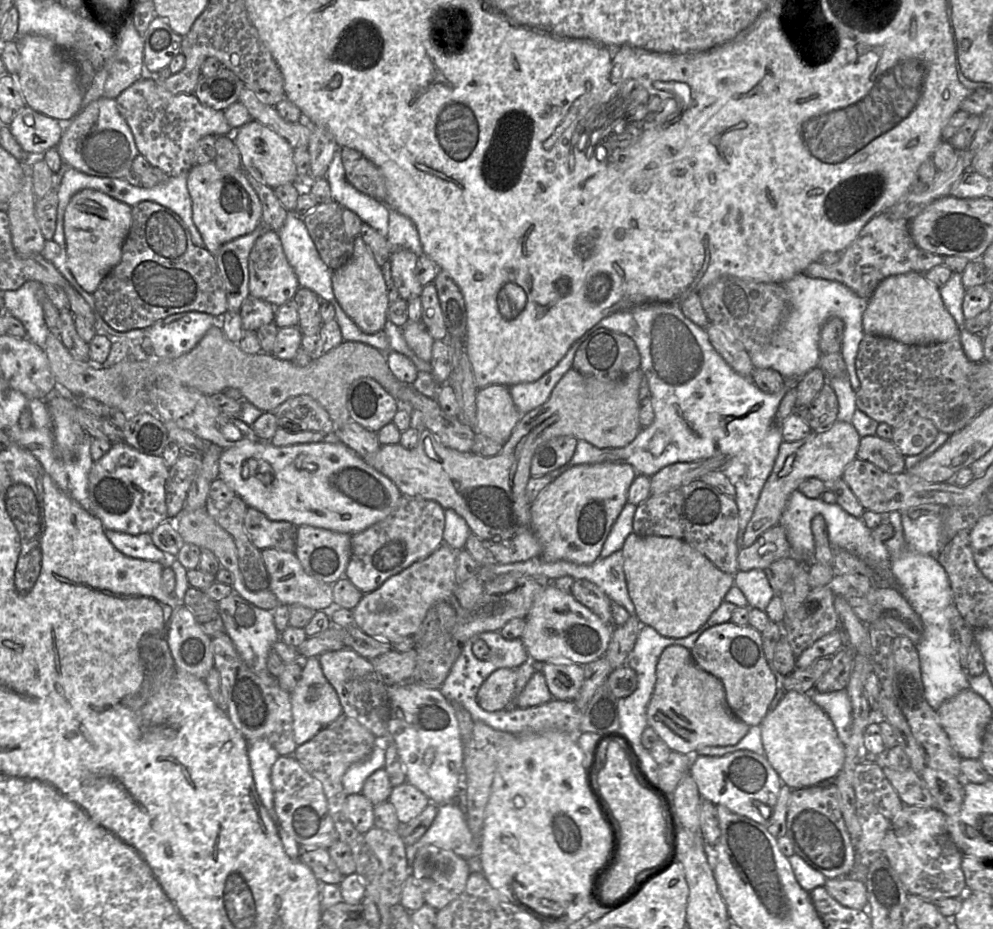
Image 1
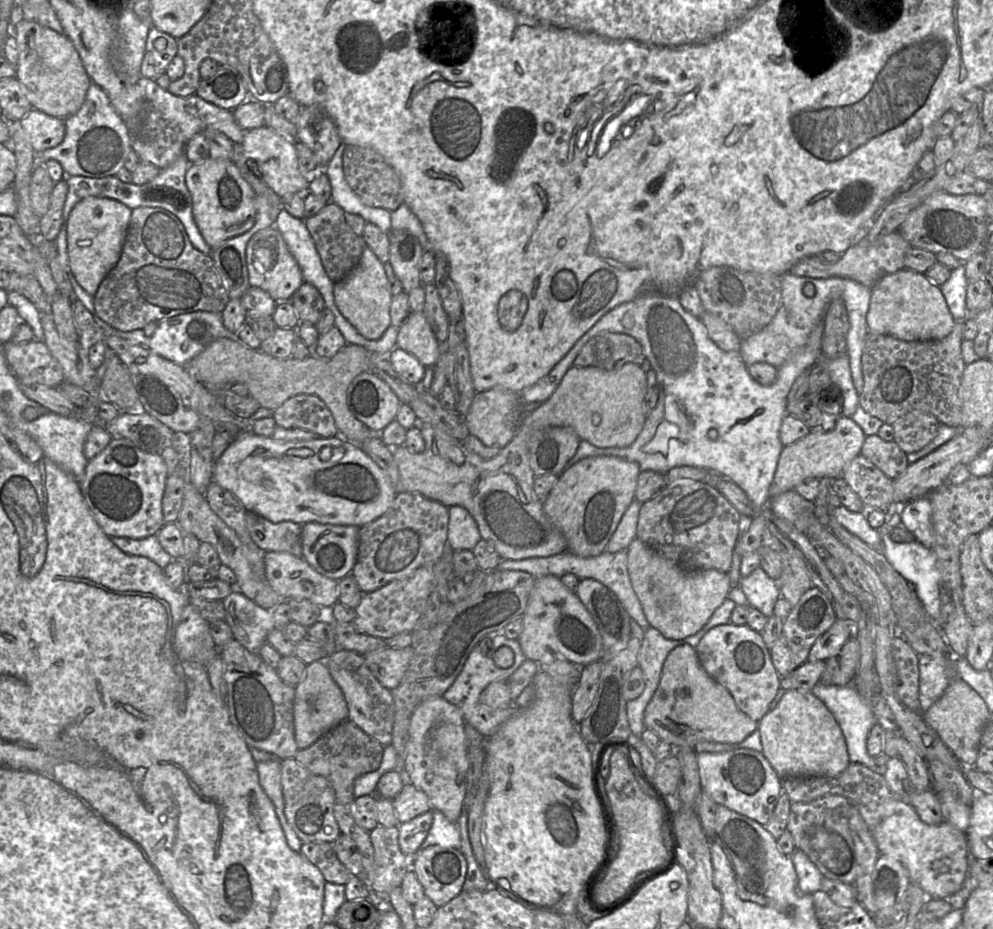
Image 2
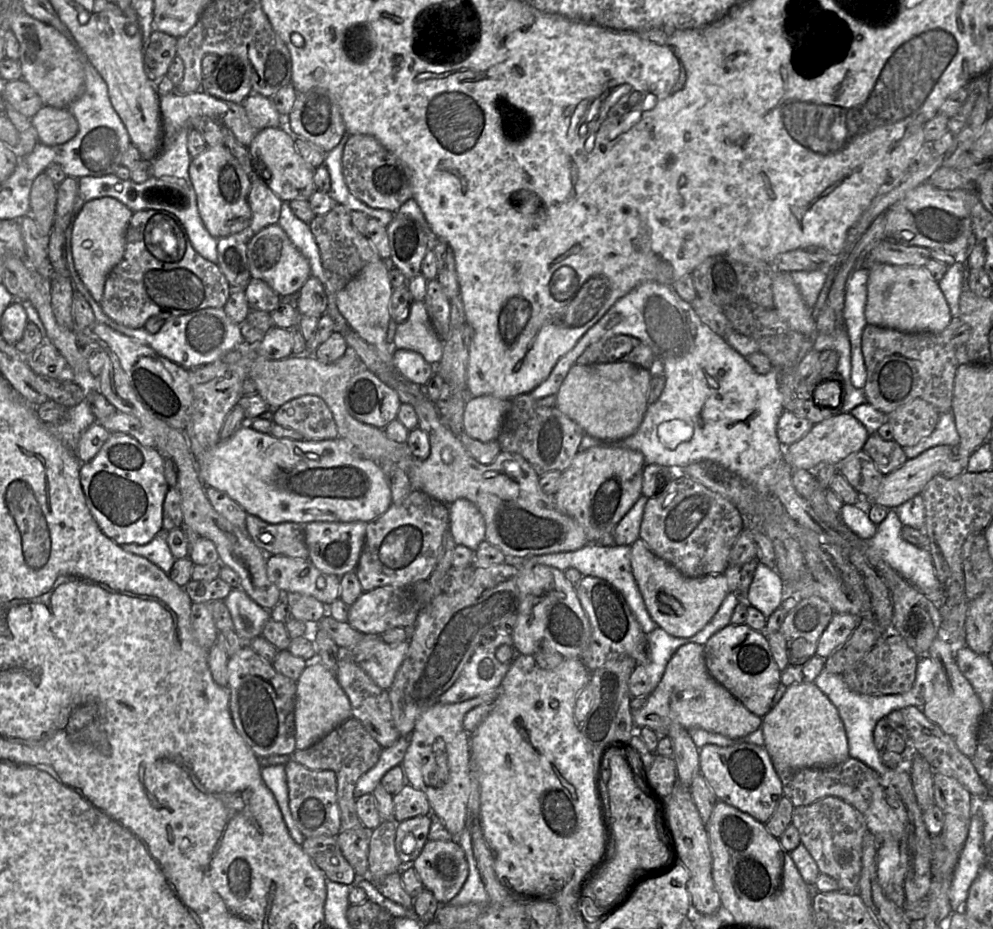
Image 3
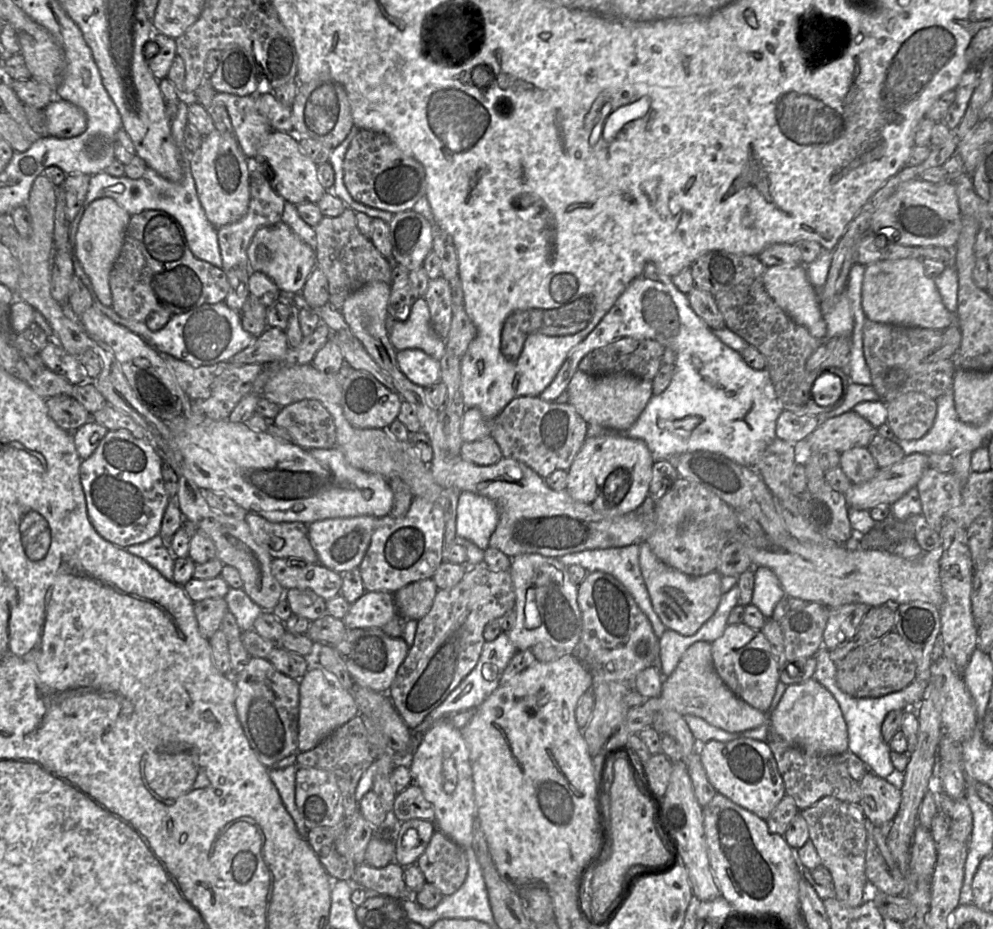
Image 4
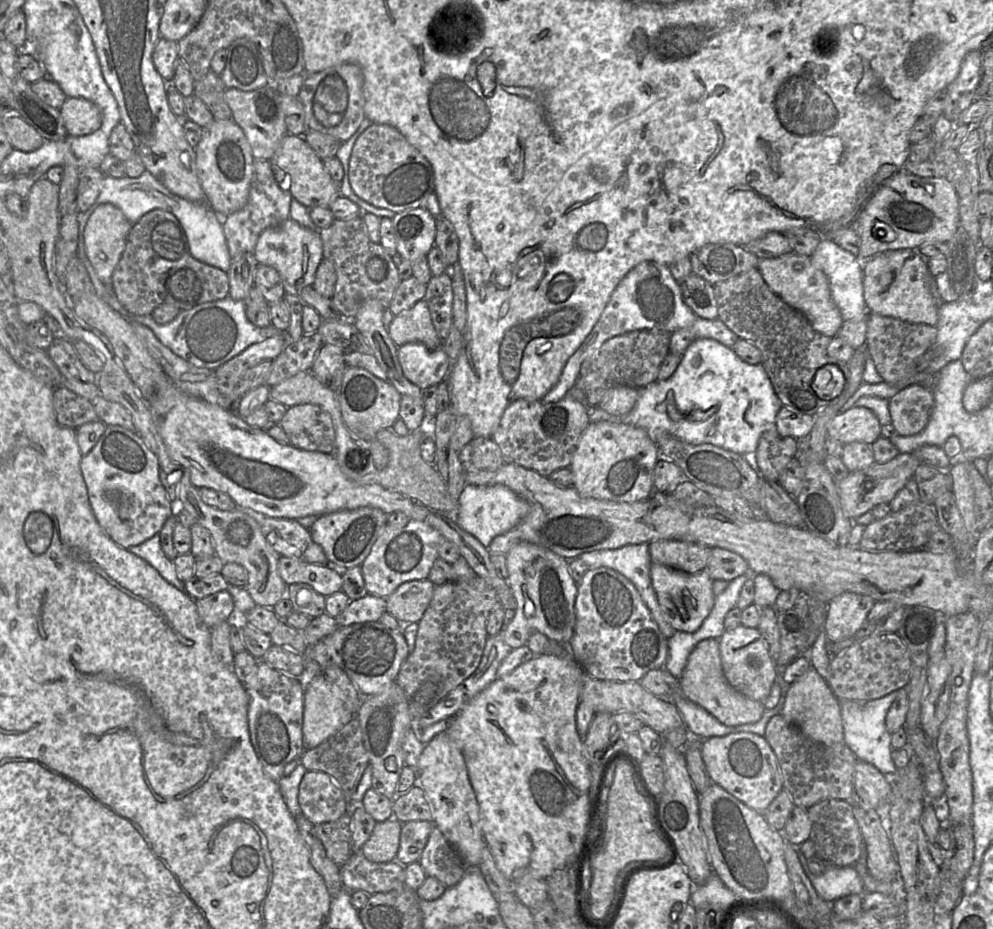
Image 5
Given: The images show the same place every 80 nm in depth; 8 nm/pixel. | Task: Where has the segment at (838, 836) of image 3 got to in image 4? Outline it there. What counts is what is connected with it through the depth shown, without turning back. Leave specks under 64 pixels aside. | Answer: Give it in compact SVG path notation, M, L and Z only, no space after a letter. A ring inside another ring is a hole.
M825 796L800 811L808 825L809 840L814 844L821 864L831 873L835 897L849 907L858 907L867 900L869 882L865 873L866 827L859 804Z

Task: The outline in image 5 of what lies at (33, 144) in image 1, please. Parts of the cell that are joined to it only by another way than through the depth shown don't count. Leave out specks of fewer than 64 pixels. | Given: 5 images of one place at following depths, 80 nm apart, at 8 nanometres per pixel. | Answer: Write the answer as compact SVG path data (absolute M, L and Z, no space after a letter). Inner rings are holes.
M68 97L59 111L69 136L88 135L101 126L100 109L85 98Z

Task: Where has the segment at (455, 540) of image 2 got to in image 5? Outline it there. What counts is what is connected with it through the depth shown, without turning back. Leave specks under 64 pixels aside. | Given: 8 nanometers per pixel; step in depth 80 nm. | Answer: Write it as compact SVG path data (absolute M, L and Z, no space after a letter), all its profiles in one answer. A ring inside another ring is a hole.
M466 484L458 499L455 521L466 532L488 548L492 539L513 529L528 513L525 500L504 485Z

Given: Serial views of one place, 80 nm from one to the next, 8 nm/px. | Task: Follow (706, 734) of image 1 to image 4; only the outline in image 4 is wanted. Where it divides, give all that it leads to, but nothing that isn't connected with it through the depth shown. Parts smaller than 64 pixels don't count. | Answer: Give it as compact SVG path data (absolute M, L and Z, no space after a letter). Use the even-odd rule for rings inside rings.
M697 641L682 654L675 670L662 682L659 696L648 698L641 706L631 707L626 713L626 728L630 734L651 727L659 711L675 711L681 715L700 717L709 724L735 733L754 729L765 722L764 712L752 707L735 695L717 674L711 653L711 643Z

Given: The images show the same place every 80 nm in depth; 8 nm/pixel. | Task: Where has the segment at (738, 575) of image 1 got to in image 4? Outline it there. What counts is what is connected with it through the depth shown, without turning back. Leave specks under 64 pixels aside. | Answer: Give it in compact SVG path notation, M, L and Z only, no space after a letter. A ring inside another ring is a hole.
M763 566L753 569L754 587L751 604L756 606L766 619L769 619L775 605L785 597L785 592L772 570Z

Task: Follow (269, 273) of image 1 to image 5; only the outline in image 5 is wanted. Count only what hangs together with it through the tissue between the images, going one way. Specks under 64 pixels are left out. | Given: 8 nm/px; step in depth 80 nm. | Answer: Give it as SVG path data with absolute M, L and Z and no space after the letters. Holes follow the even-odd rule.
M288 218L280 225L264 230L255 245L253 254L259 264L275 268L281 276L286 292L299 291L312 286L319 263L323 259L323 246L319 230L311 230Z

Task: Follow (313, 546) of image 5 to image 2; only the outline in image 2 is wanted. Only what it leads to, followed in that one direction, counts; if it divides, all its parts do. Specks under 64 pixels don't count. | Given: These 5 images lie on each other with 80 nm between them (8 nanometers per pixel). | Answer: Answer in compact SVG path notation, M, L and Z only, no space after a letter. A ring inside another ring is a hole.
M248 510L245 520L252 541L264 552L287 552L302 557L302 525L292 521L272 523Z

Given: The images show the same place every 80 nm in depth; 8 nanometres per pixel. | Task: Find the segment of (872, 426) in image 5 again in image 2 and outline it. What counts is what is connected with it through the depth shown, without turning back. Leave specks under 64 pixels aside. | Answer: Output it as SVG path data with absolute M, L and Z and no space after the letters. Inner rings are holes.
M841 415L834 428L829 431L811 430L808 435L800 440L786 445L782 448L779 456L777 468L773 481L769 487L769 500L766 506L770 508L770 500L786 491L794 488L806 478L821 479L824 477L835 479L841 477L847 465L860 454L866 435L862 428L852 419L852 417Z

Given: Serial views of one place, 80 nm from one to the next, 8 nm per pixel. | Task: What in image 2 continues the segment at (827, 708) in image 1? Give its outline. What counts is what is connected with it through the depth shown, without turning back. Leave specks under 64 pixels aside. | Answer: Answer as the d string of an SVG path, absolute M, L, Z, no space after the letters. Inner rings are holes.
M819 681L811 692L827 706L841 727L850 762L860 763L874 772L885 775L886 767L876 765L874 757L870 756L867 751L869 732L877 722L875 715L869 703L860 696L854 686L852 684L845 686L825 685Z

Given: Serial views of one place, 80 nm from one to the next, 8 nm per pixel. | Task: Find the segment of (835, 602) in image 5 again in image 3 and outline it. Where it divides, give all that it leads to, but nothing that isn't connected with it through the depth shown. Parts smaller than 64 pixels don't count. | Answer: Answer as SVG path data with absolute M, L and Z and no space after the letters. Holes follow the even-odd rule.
M834 612L819 638L815 655L826 659L850 637L858 622L859 617L856 615Z

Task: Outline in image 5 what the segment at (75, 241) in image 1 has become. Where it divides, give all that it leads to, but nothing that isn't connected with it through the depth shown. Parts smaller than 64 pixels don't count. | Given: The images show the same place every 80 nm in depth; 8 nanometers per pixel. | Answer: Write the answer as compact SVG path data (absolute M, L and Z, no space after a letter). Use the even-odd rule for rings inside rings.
M111 203L98 205L86 223L85 253L97 276L107 286L125 249L131 226L122 211Z

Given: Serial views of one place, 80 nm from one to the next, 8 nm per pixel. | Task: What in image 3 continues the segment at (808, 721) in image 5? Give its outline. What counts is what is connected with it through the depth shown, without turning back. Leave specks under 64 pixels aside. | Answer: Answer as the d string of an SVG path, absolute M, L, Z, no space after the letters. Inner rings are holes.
M814 682L788 686L780 701L762 717L761 729L773 766L829 768L850 757L839 712Z

